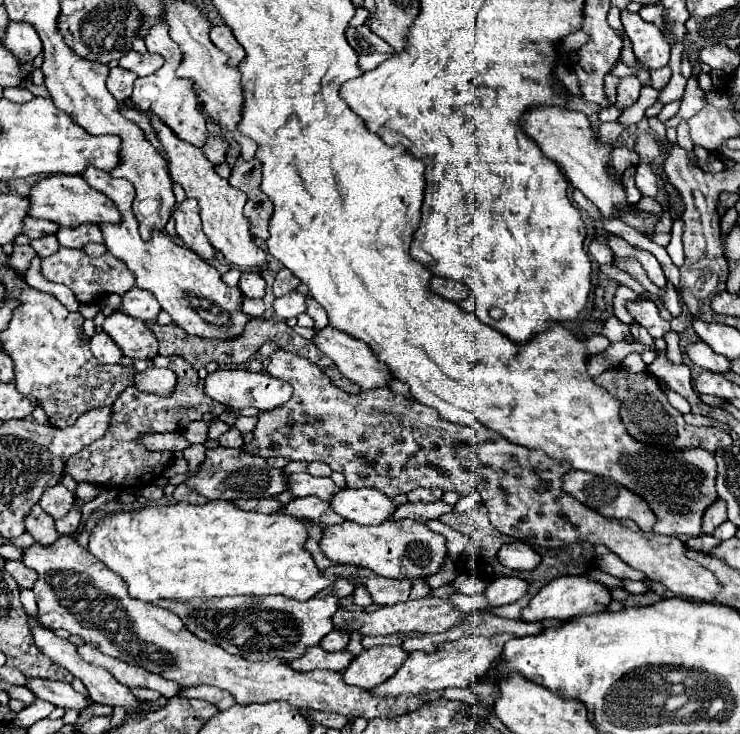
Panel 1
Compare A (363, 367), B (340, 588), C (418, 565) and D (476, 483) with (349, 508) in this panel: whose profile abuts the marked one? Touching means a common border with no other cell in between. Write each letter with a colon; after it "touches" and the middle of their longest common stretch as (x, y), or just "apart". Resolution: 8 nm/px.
A: apart
B: apart
C: touches (366, 524)
D: touches (370, 488)

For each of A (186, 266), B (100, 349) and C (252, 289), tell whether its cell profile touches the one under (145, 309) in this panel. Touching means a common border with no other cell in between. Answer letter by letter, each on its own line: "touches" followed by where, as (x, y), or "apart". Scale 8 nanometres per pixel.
A: touches (151, 293)
B: apart
C: apart

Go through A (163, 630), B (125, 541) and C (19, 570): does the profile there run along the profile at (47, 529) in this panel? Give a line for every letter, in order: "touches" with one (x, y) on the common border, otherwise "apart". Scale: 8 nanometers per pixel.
A: touches (47, 544)
B: apart
C: apart

